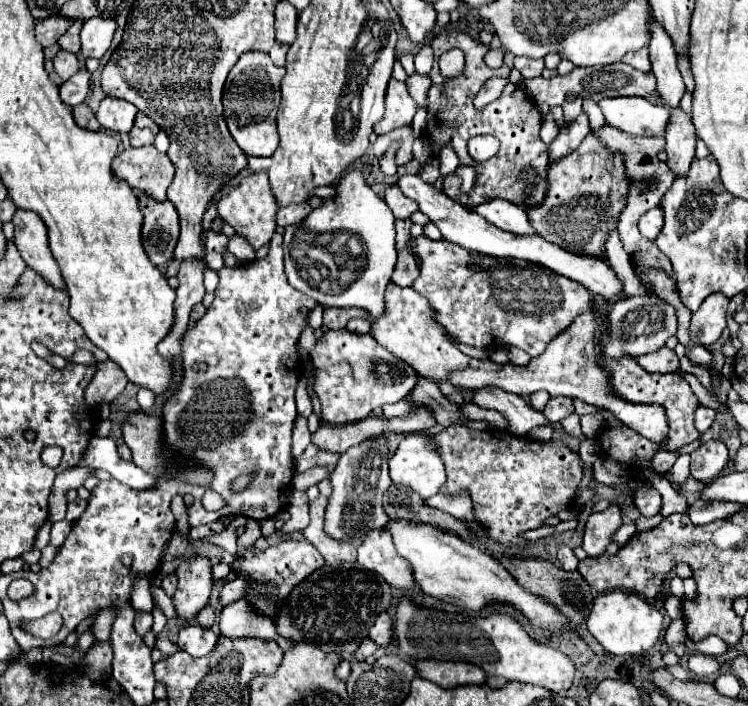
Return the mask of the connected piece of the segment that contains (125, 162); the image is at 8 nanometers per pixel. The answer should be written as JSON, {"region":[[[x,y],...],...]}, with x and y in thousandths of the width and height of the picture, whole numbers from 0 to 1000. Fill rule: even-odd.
{"region":[[[205,205],[186,211],[167,211],[151,225],[151,248],[167,256],[178,271],[199,276],[205,285],[223,285],[223,265],[229,262],[234,237],[221,217],[213,217]]]}

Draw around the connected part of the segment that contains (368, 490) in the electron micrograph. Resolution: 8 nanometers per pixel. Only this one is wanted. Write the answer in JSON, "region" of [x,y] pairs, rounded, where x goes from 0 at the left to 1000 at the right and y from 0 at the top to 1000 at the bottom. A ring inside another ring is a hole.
{"region":[[[509,616],[507,622],[469,633],[456,644],[448,667],[443,670],[445,698],[434,721],[434,755],[440,761],[451,763],[453,769],[469,769],[480,775],[488,766],[491,755],[517,744],[520,732],[512,724],[512,698],[523,690],[517,650],[533,630],[528,622],[536,622],[536,616]]]}

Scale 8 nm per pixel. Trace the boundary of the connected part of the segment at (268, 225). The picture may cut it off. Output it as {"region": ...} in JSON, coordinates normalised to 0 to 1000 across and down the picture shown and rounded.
{"region":[[[338,245],[338,248],[328,251],[317,265],[311,265],[309,271],[303,271],[287,288],[287,293],[290,293],[293,307],[298,313],[303,313],[317,327],[317,333],[328,336],[341,356],[349,353],[352,347],[357,347],[360,339],[362,339],[362,333],[368,330],[368,322],[370,322],[368,305],[370,305],[373,290],[370,290],[368,276],[362,273],[357,245]]]}

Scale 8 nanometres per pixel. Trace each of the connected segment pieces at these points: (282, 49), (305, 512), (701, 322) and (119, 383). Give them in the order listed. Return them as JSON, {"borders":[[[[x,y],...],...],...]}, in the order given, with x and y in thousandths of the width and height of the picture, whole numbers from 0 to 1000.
{"borders":[[[[368,61],[365,67],[362,67],[362,72],[360,72],[360,78],[362,78],[362,86],[368,89],[368,92],[381,92],[381,78],[384,78],[384,69],[386,69],[386,64],[381,64],[381,61]]],[[[392,695],[386,710],[389,712],[386,712],[384,724],[389,727],[389,735],[373,749],[373,755],[405,752],[410,746],[410,741],[413,741],[413,710],[410,710],[410,701],[405,695]]],[[[953,415],[943,424],[943,429],[934,435],[934,441],[926,443],[921,469],[924,469],[924,480],[932,489],[948,492],[964,477],[964,472],[969,466],[972,432],[975,432],[975,424],[969,418]]],[[[148,508],[130,517],[130,528],[114,548],[114,571],[119,576],[130,576],[132,571],[148,571],[172,542],[172,537],[159,525],[156,514],[148,514]]]]}

